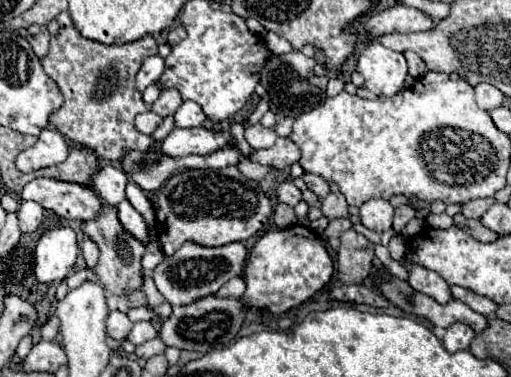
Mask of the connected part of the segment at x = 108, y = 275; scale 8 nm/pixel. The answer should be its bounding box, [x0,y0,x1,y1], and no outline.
[83,206,145,296]

